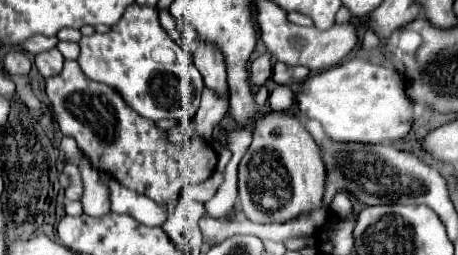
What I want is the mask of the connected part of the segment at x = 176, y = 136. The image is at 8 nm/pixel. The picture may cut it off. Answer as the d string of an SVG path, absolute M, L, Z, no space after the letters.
M203 89L203 95L201 95L201 107L195 115L195 121L193 123L185 123L185 125L179 125L179 129L171 129L171 141L175 143L181 143L185 141L191 133L203 137L203 139L211 139L211 131L213 127L225 117L227 113L227 97L225 95L219 95L211 89Z

